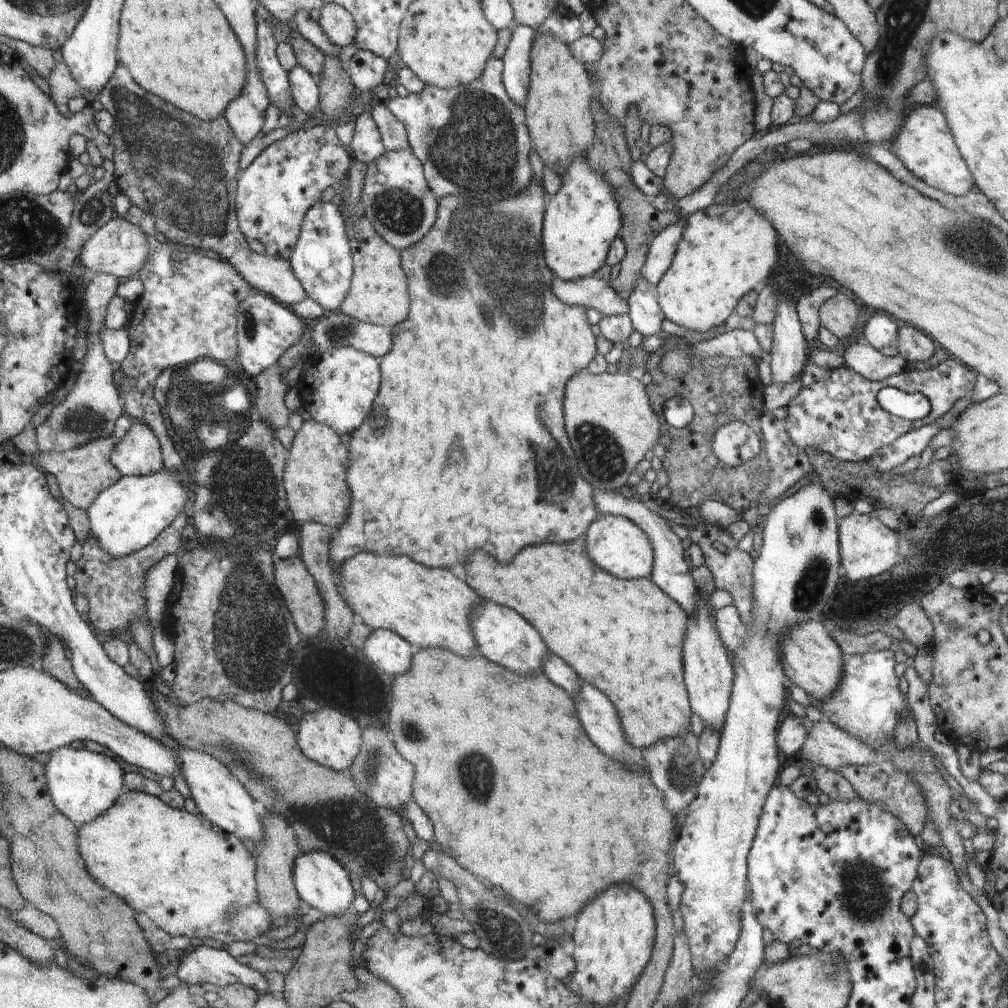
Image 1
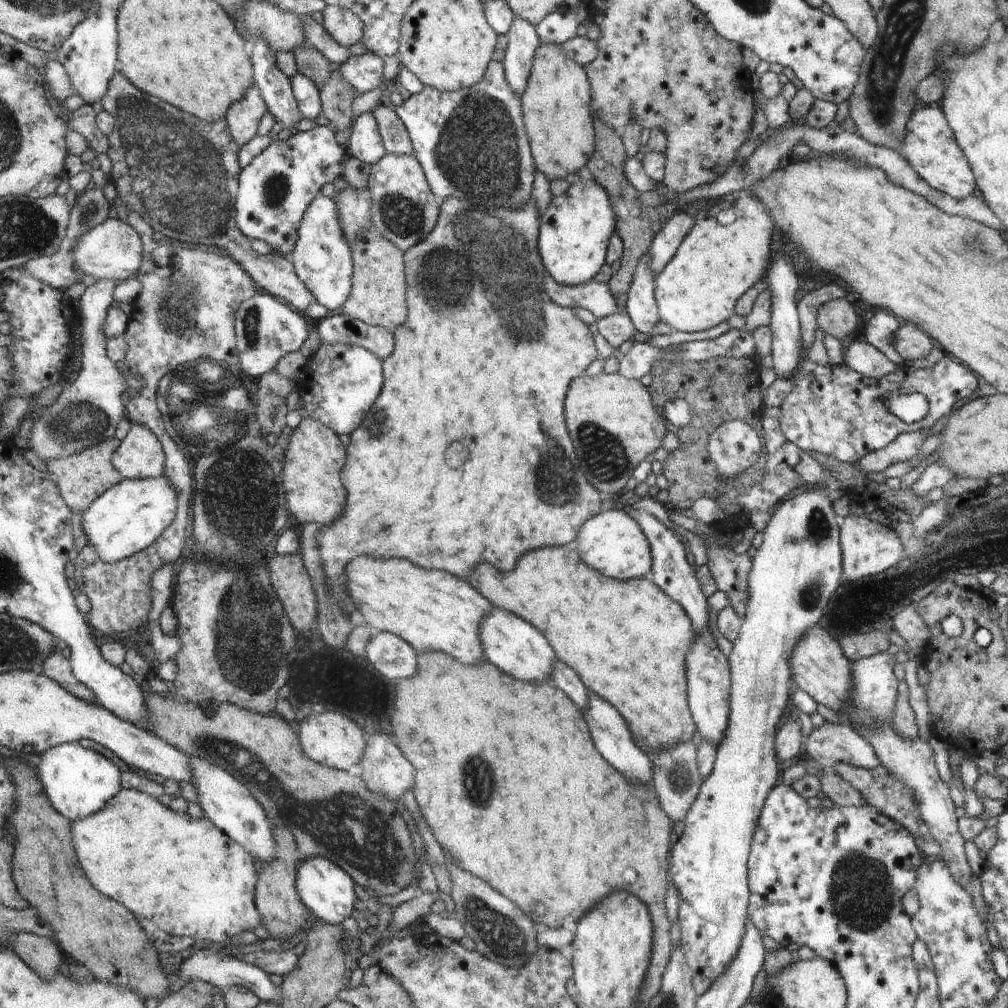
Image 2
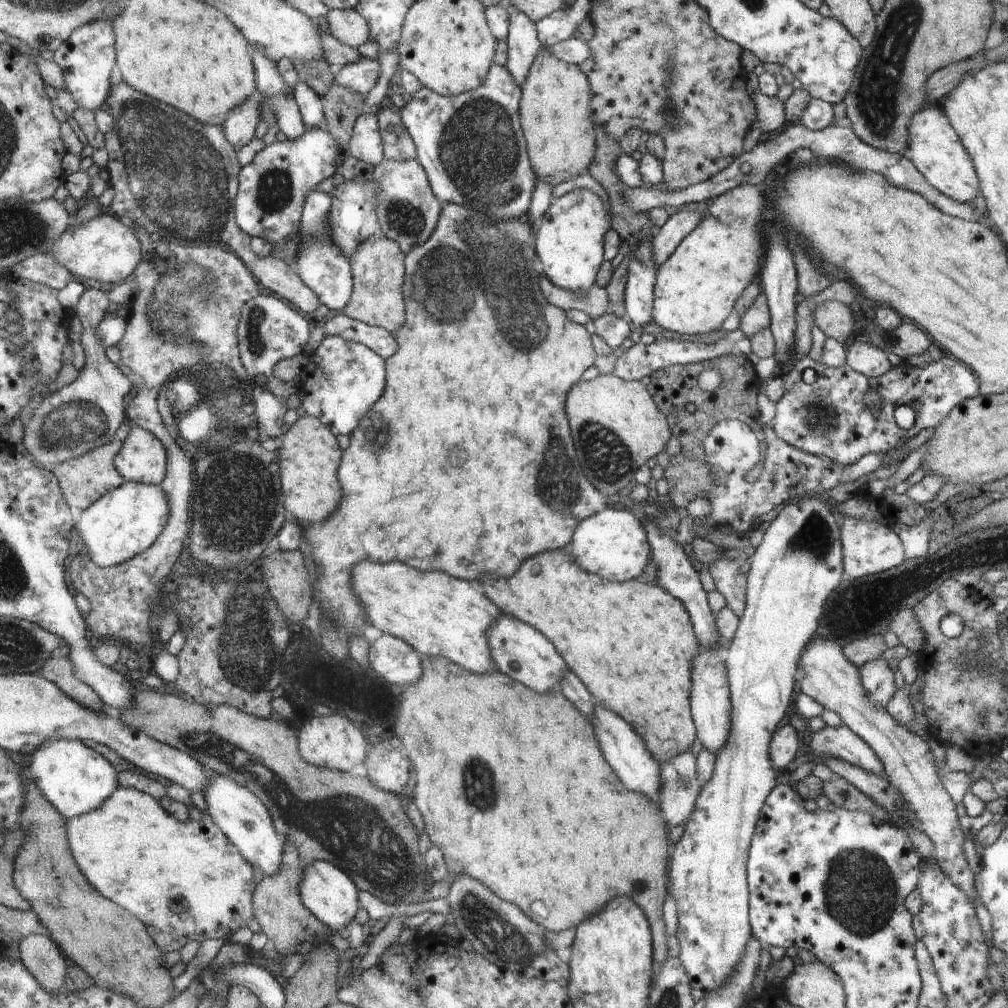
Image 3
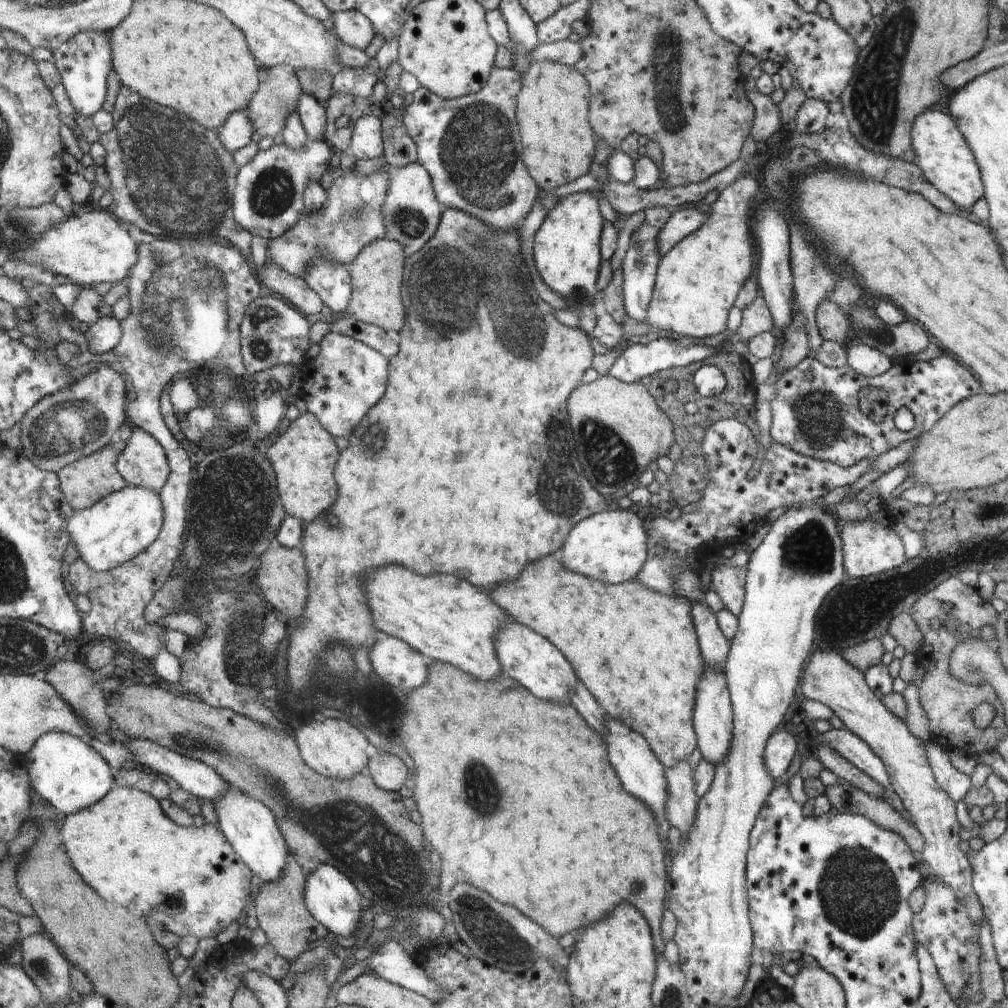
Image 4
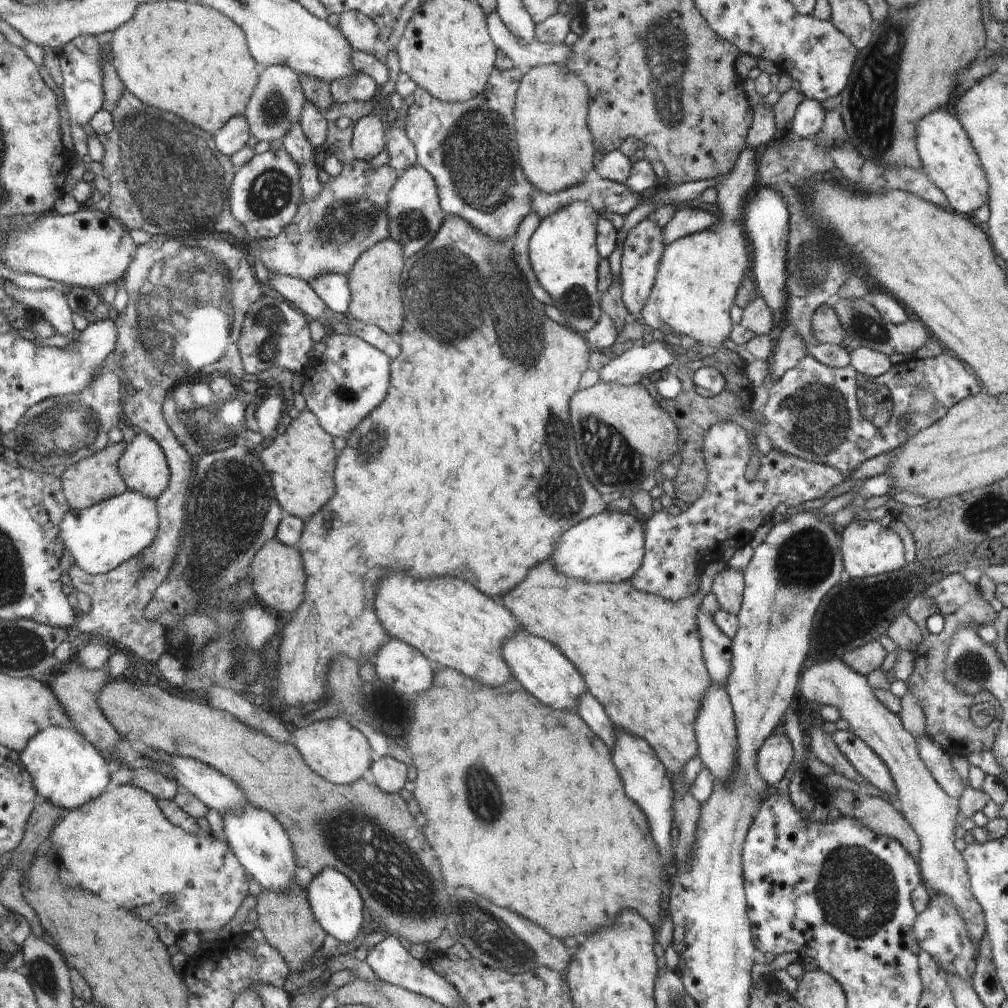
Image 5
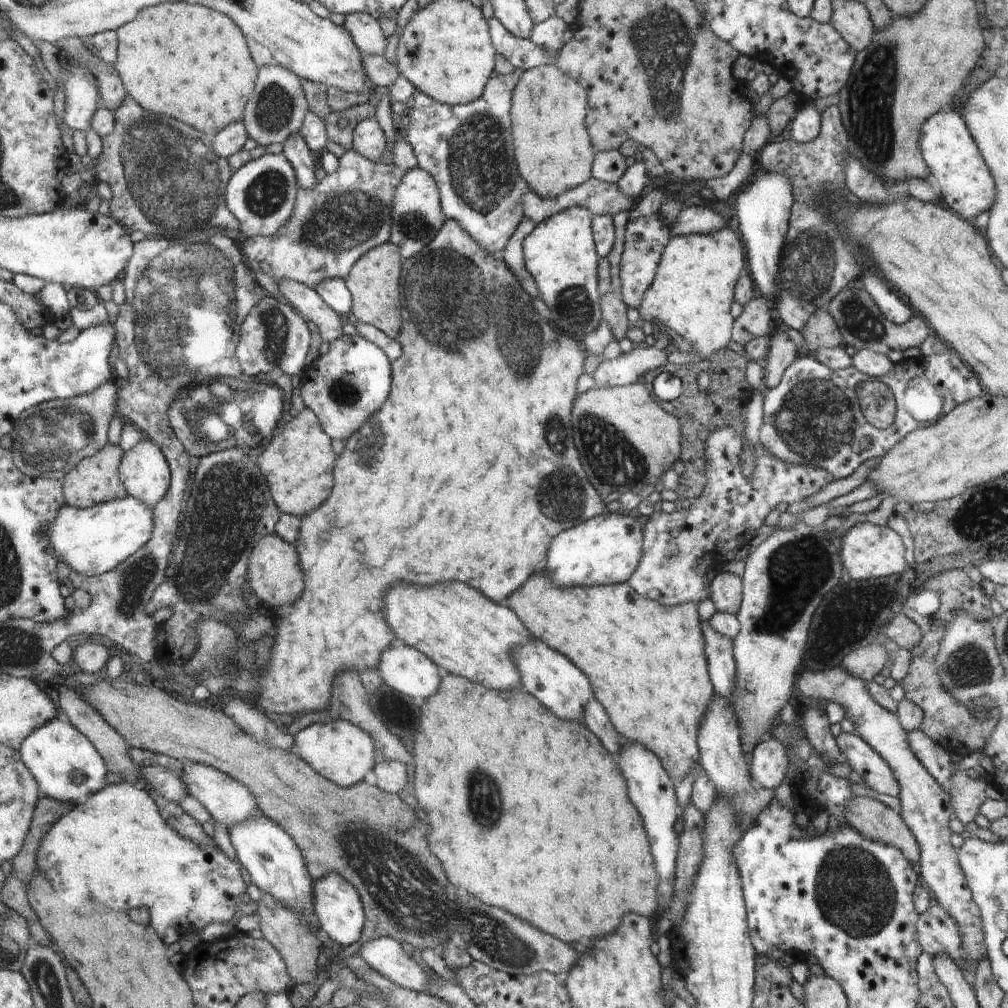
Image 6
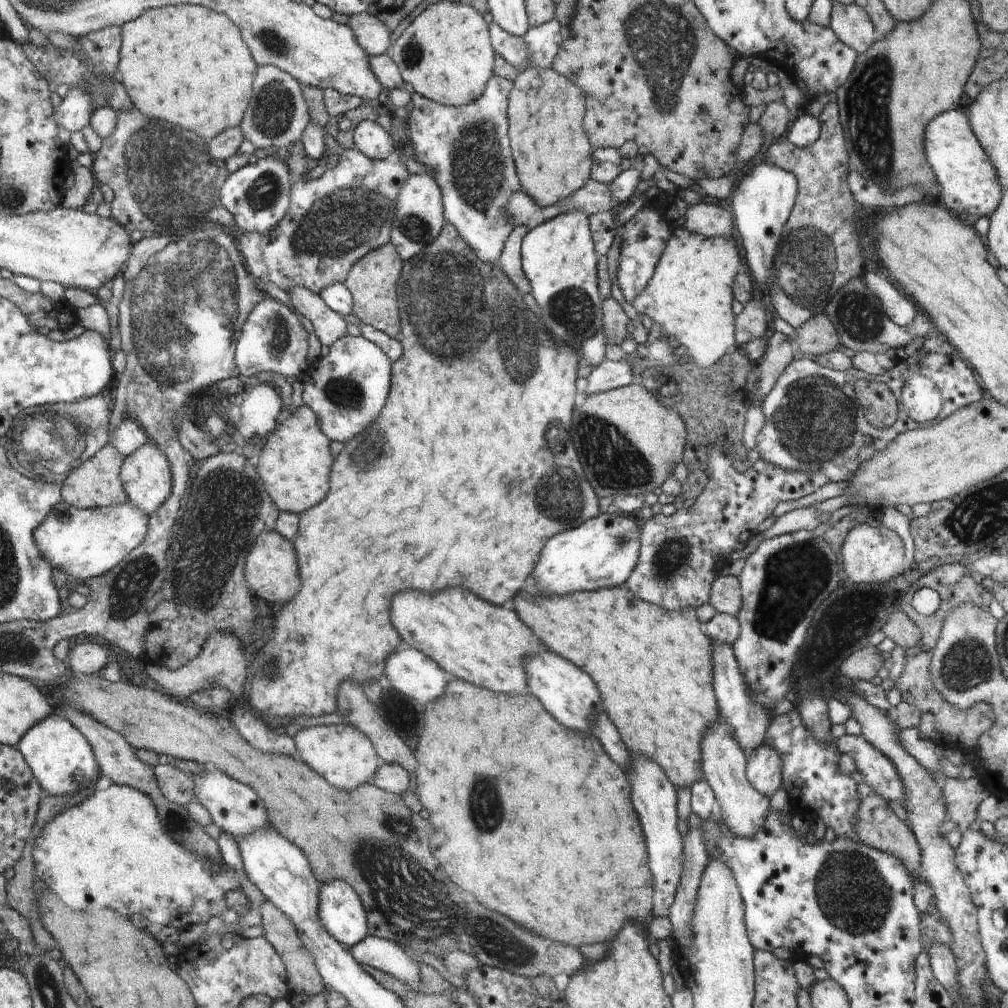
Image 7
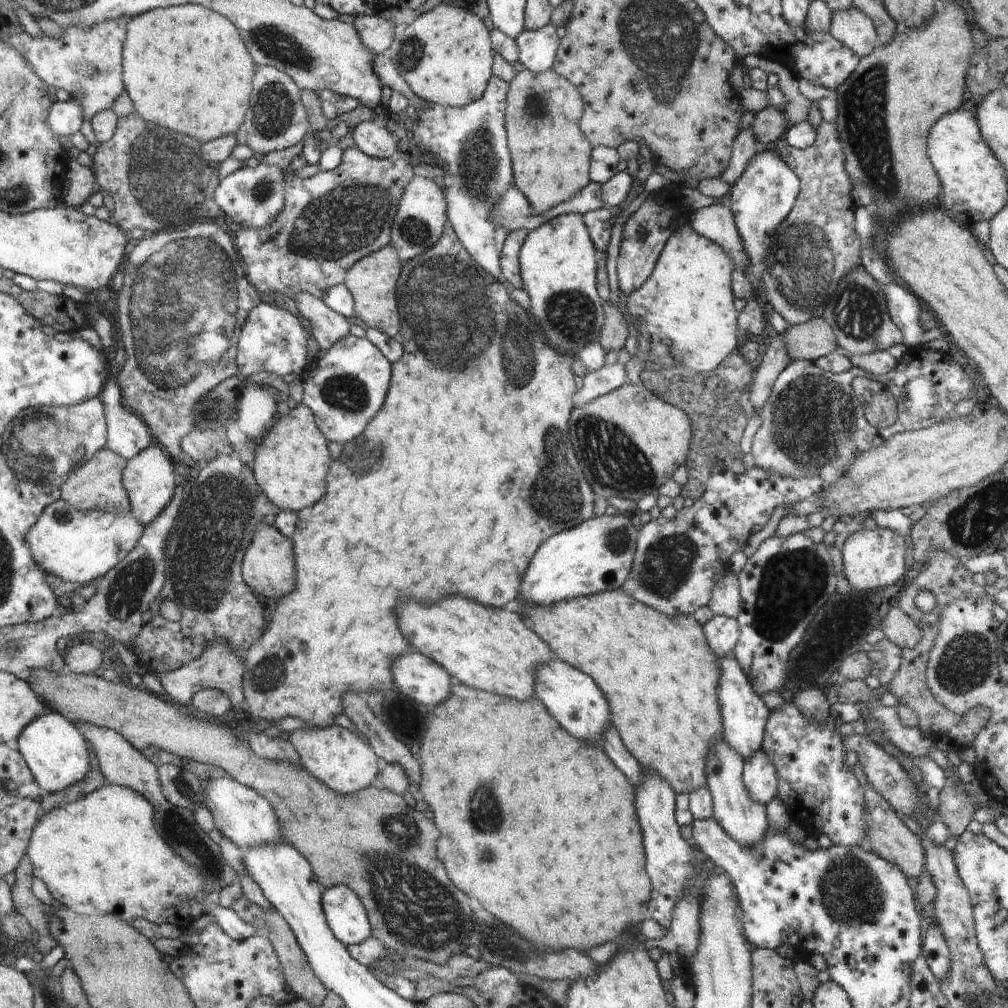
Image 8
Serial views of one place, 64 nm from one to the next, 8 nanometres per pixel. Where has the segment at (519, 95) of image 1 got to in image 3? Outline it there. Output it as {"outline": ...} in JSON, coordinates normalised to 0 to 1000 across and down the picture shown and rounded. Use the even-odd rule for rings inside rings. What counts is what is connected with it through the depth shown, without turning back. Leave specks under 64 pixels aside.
{"outline":[[[502,3],[505,18],[505,32],[502,38],[504,45],[504,60],[502,69],[508,73],[510,81],[516,87],[520,85],[525,67],[529,65],[538,44],[533,32],[533,25],[525,16],[518,14],[512,6]]]}

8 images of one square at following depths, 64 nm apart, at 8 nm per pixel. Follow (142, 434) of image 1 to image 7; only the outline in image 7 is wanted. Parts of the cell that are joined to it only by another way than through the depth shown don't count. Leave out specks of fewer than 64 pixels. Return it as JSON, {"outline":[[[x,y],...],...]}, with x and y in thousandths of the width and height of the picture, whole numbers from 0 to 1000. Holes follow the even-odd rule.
{"outline":[[[152,438],[145,443],[139,444],[137,449],[126,454],[120,472],[130,498],[149,514],[154,509],[157,509],[172,492],[175,480],[175,465],[173,465],[173,461],[167,450]]]}

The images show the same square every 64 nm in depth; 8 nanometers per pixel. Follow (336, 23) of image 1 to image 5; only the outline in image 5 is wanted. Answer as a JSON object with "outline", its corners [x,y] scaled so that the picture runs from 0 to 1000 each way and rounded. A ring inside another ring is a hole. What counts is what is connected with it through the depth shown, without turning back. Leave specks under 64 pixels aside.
{"outline":[[[344,11],[337,15],[335,28],[343,36],[351,50],[371,53],[377,48],[376,29],[374,25],[360,13]]]}

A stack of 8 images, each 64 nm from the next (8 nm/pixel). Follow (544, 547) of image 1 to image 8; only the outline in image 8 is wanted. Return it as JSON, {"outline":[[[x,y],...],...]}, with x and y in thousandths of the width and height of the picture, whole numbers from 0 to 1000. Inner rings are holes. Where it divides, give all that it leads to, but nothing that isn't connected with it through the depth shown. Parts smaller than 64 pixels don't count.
{"outline":[[[617,584],[571,591],[548,601],[520,601],[517,590],[514,595],[518,601],[517,611],[526,614],[529,626],[545,640],[550,651],[588,672],[600,691],[605,690],[605,716],[637,764],[655,768],[673,788],[685,788],[701,778],[700,758],[703,757],[704,742],[718,731],[715,695],[712,694],[715,663],[711,649],[700,635],[696,620],[688,609],[661,611],[629,595]],[[641,700],[647,700],[643,714],[639,712]]]}

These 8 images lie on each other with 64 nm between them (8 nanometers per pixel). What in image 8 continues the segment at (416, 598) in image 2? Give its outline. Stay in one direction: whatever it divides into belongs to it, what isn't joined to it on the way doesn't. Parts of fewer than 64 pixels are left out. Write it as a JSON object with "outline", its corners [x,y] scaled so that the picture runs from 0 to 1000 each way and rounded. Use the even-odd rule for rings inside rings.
{"outline":[[[450,591],[450,595],[446,593],[442,597],[438,595],[438,599],[435,597],[427,601],[421,601],[415,597],[399,599],[399,623],[403,623],[401,629],[408,643],[439,661],[451,677],[512,694],[526,694],[531,691],[532,663],[546,657],[552,651],[545,640],[533,628],[526,625],[518,615],[518,611],[502,606],[500,603],[486,603],[458,591],[456,593]]]}

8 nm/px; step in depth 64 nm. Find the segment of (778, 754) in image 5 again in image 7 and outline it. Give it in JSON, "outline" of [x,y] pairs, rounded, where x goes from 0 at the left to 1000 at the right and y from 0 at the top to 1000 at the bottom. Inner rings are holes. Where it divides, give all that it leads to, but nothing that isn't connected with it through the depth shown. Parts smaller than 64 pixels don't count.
{"outline":[[[759,736],[738,746],[742,752],[739,763],[743,778],[758,791],[766,791],[775,782],[775,751]]]}

